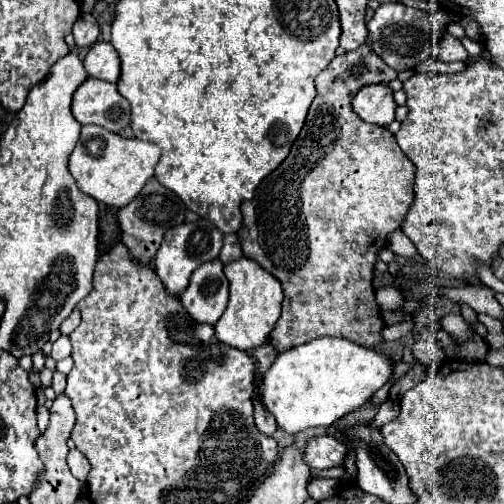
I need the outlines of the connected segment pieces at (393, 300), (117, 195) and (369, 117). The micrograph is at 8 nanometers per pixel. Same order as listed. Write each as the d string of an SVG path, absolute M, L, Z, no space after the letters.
M390 284L390 286L380 288L376 292L376 302L382 310L394 310L394 308L400 308L404 304L404 296L394 284Z
M82 126L82 134L70 154L68 168L82 192L92 196L96 202L122 208L130 204L130 200L134 200L142 186L154 176L160 154L160 148L152 142L142 142L136 138L128 140L100 126Z
M386 84L366 86L354 96L354 112L368 124L388 126L394 120L394 92Z

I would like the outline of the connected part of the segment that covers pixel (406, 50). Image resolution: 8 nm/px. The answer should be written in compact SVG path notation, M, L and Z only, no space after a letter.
M382 4L374 18L368 22L368 44L370 48L396 72L414 70L424 60L436 54L442 30L452 22L452 16L444 10L428 14L424 10L404 6L404 4Z

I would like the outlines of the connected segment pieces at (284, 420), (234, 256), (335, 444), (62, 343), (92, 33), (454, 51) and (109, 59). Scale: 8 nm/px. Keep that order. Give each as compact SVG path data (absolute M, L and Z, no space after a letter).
M316 338L280 354L260 378L254 396L276 418L280 430L298 434L308 428L332 426L336 420L358 410L390 376L390 360L380 352L344 338Z
M228 234L224 236L224 246L222 246L222 252L220 252L220 262L222 264L230 264L234 260L238 260L242 256L242 248L240 248L240 242L238 242L238 236L236 234Z
M316 436L306 446L306 462L312 468L328 470L334 466L342 466L346 458L346 444L332 436Z
M60 336L54 344L52 344L52 352L50 356L58 362L58 360L64 360L66 356L70 356L72 348L70 348L70 338L68 336Z
M80 14L80 18L76 20L76 24L74 24L74 28L72 28L72 34L78 38L78 40L76 40L76 46L78 46L78 48L88 48L88 46L92 46L92 44L96 42L98 34L100 34L94 16L92 16L92 14Z
M446 32L446 36L442 38L442 42L438 46L438 56L444 62L464 62L464 64L470 62L470 56L468 56L466 48L462 46L462 42L452 38L448 32Z
M96 42L84 58L84 68L88 76L116 84L120 76L120 58L116 48L110 42Z

